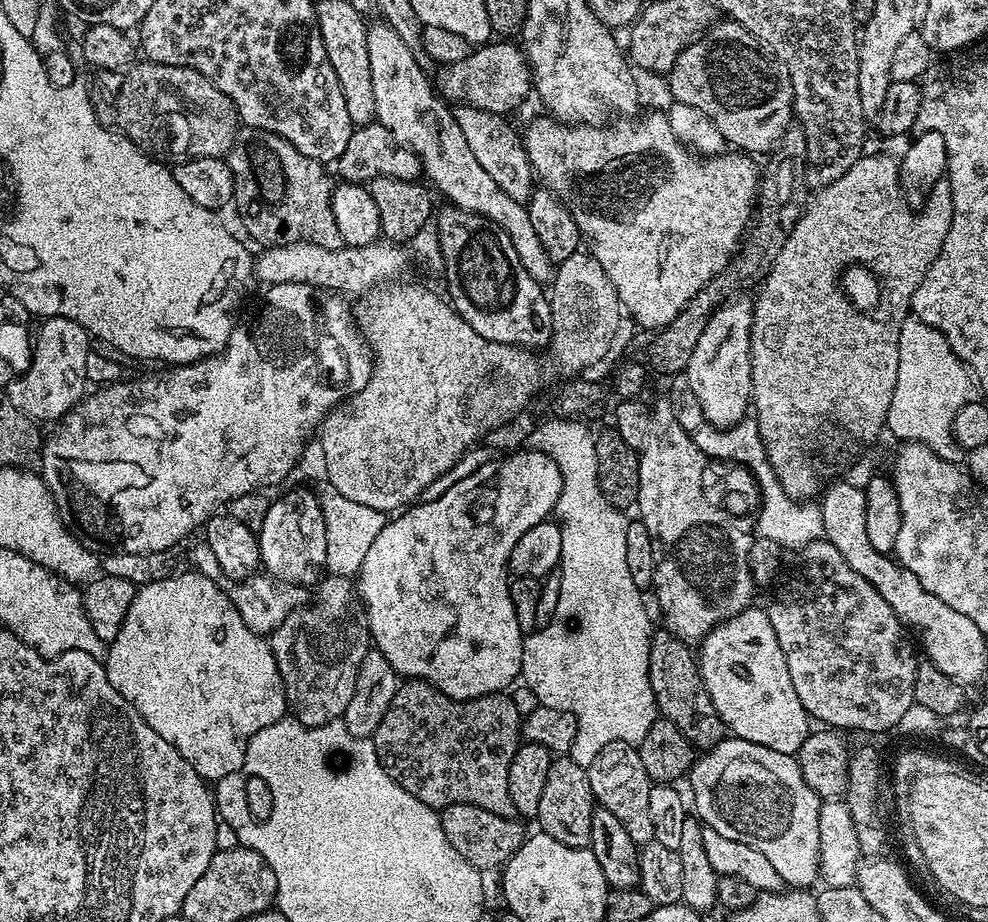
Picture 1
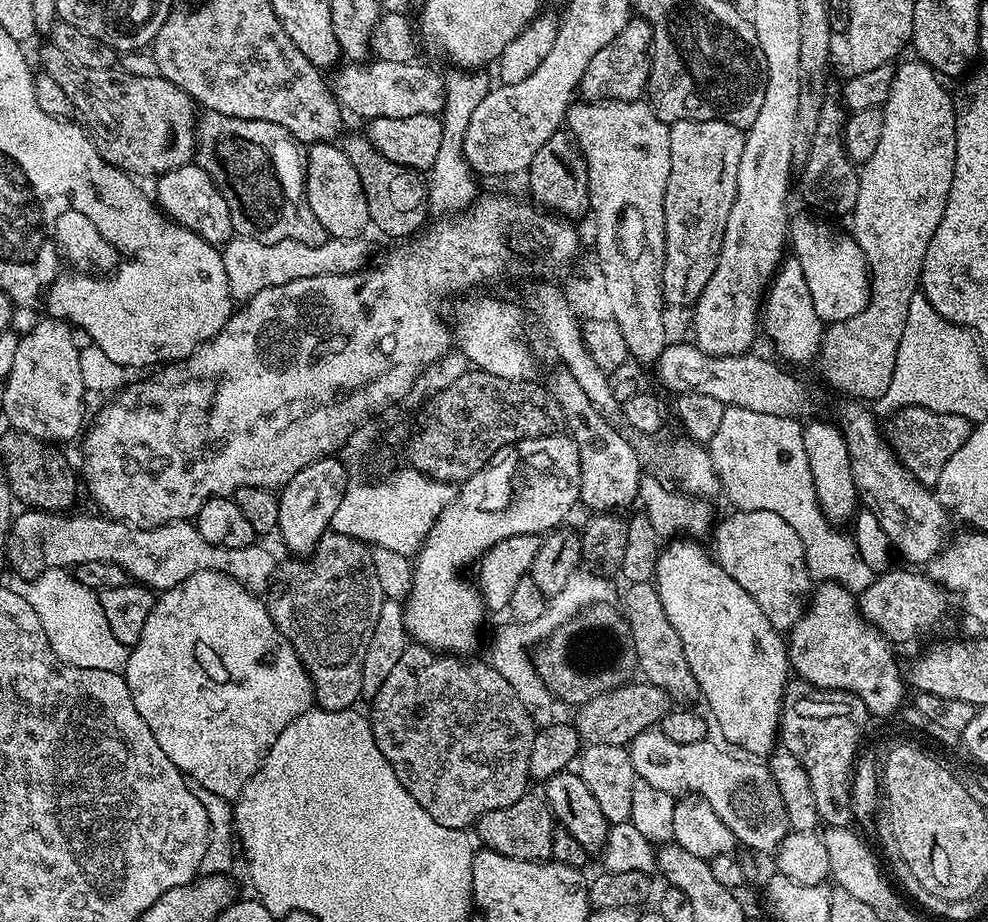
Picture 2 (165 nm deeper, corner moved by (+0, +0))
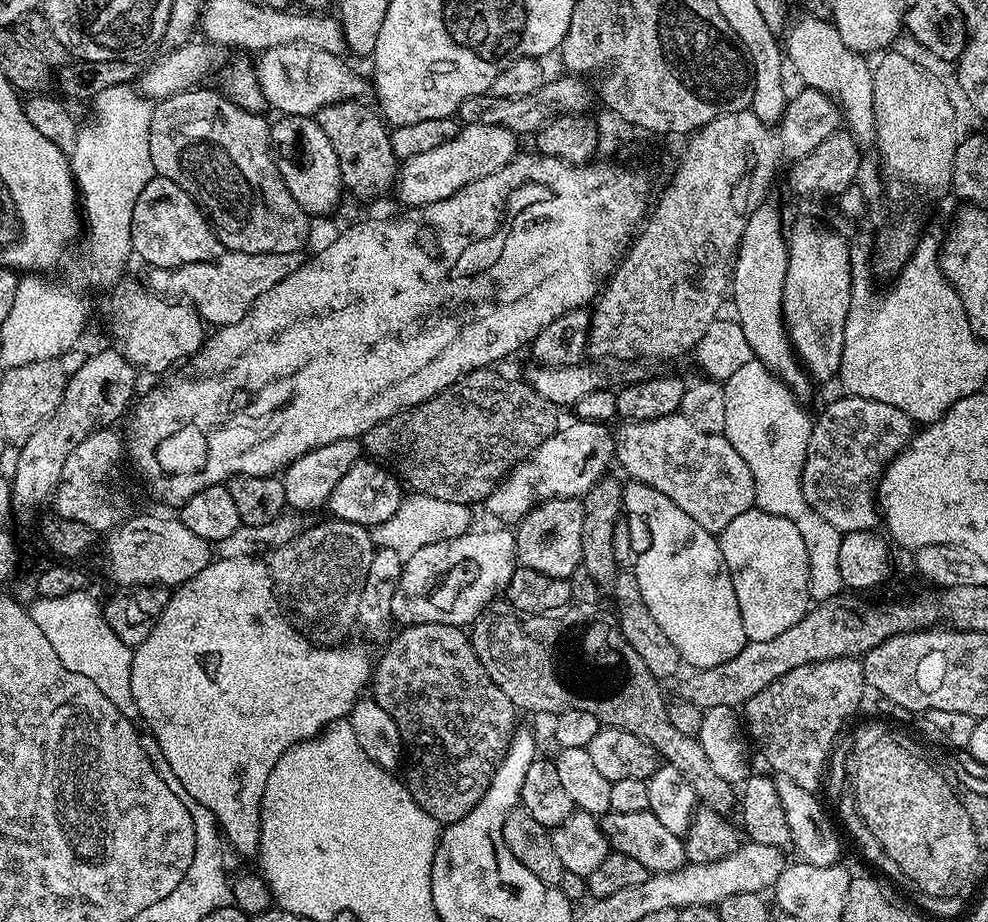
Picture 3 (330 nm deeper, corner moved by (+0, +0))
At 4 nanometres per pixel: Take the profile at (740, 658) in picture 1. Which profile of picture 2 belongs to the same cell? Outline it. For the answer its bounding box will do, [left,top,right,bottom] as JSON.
[654,538,790,758]

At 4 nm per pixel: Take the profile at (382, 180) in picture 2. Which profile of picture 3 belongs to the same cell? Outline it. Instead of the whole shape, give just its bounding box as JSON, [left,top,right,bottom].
[314,100,398,200]

